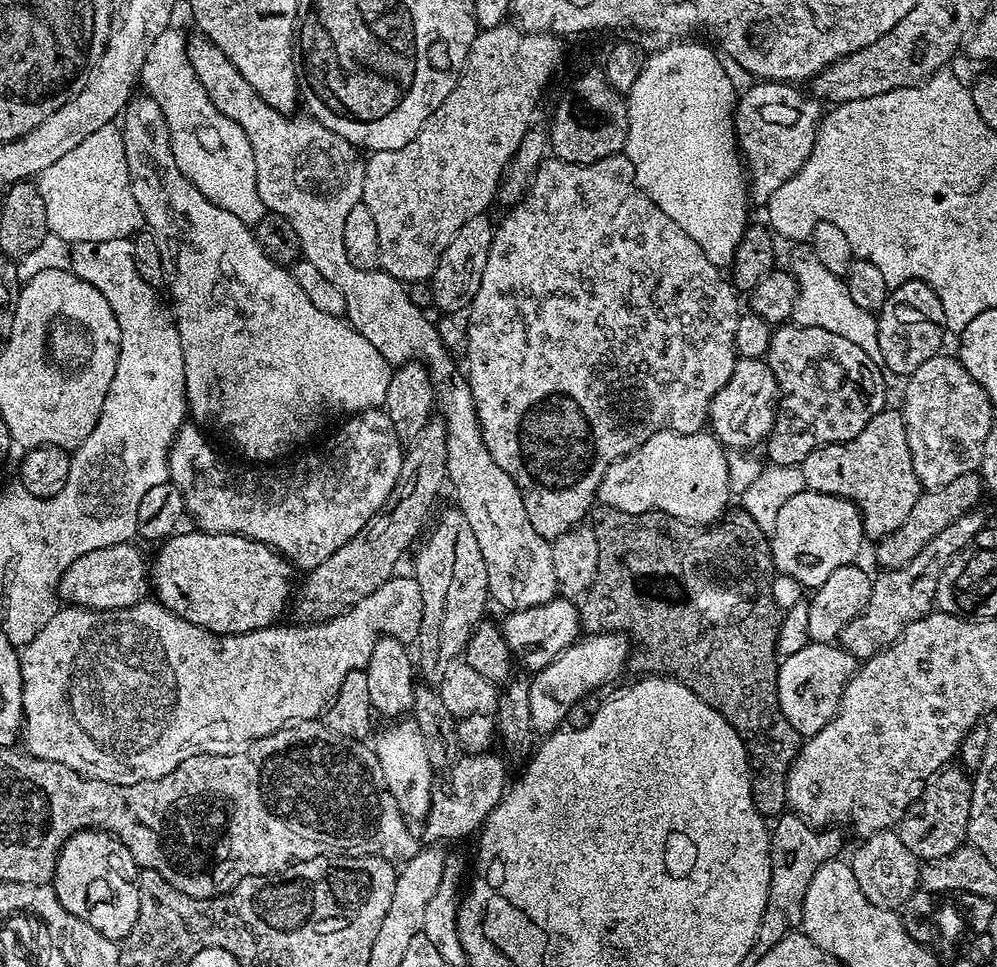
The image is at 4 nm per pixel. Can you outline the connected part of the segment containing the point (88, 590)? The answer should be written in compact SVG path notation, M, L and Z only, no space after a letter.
M125 542L122 544L113 544L111 548L99 548L90 550L82 554L75 562L65 569L60 575L58 581L58 596L72 606L79 606L89 610L111 610L113 608L129 608L135 604L141 603L140 596L146 592L146 556L135 548L135 543Z

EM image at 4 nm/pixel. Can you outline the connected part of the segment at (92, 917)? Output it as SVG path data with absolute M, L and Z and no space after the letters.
M99 830L74 832L64 841L56 860L56 897L66 910L84 919L106 938L119 942L138 918L136 860L121 840Z

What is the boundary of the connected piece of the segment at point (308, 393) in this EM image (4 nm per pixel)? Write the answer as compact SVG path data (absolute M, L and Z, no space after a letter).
M145 102L145 104L125 103L122 111L123 120L120 137L124 143L124 157L126 158L130 190L134 194L134 202L138 202L140 207L143 223L146 228L148 224L147 231L151 233L152 240L158 246L160 269L164 272L166 289L168 288L169 294L172 295L173 309L171 308L171 311L174 313L178 352L182 357L182 396L183 399L184 396L188 399L188 408L192 411L193 416L191 419L205 429L217 428L218 431L225 432L234 443L241 444L242 447L249 448L252 452L261 452L262 455L268 456L271 452L278 451L283 444L296 444L303 436L310 435L315 430L316 423L327 412L336 412L339 408L345 408L348 412L354 411L355 408L379 409L386 398L386 386L393 374L389 361L384 360L382 354L378 354L378 350L374 350L374 346L370 346L370 342L366 342L366 338L362 338L362 334L358 334L352 329L351 324L330 314L322 314L322 310L314 310L310 298L306 298L306 294L302 294L302 290L298 290L291 271L287 267L275 264L273 260L262 254L249 225L242 223L234 214L222 210L207 200L176 169L176 163L172 157L172 147L168 141L168 127L159 106L151 102Z

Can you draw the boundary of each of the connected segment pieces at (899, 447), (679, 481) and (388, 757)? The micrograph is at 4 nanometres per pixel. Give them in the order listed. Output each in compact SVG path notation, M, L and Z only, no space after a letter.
M882 410L877 416L872 416L866 426L852 440L841 444L823 444L815 448L804 459L802 469L805 476L805 489L810 492L821 492L831 496L840 496L848 500L860 512L860 526L869 541L881 540L886 534L893 532L906 520L911 507L922 491L919 480L916 479L910 450L906 442L904 417L899 411Z
M704 430L655 432L647 436L639 448L608 465L596 487L596 500L630 514L655 510L685 520L688 524L714 524L729 507L729 457L724 456L723 451L720 441Z
M400 718L389 724L392 725L381 730L380 737L377 738L376 744L374 744L383 787L396 800L397 810L409 825L423 825L432 805L432 794L434 791L434 783L432 784L432 760L428 757L428 744L424 741L426 732L419 728L418 722L414 718Z

